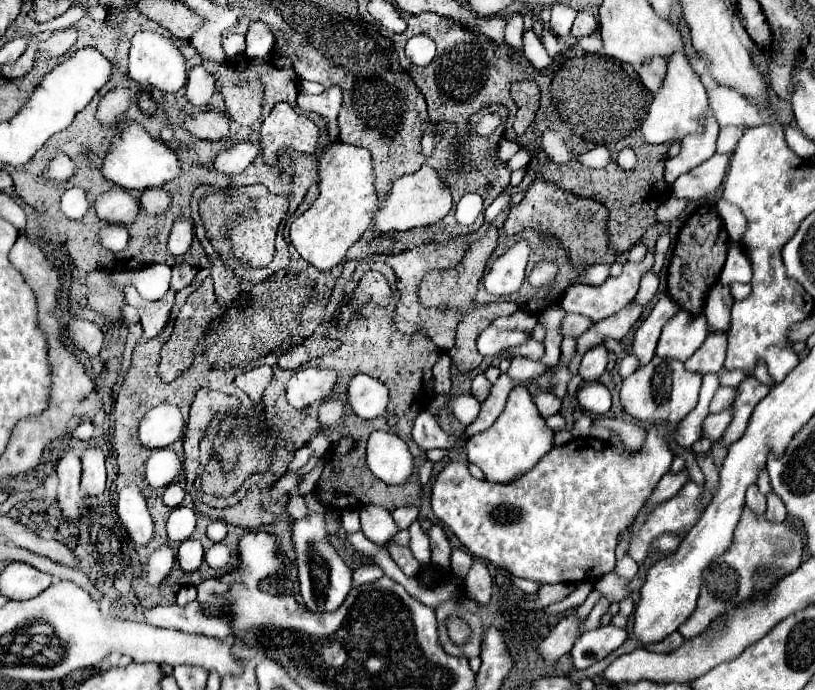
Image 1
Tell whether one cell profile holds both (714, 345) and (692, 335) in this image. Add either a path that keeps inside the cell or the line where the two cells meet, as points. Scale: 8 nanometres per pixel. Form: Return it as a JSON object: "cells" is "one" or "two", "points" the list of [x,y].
{"cells":"two","points":[[684,363],[689,358],[691,358],[691,356],[693,356],[693,354],[701,347],[701,344],[703,344],[703,342],[707,339],[708,333]]}

